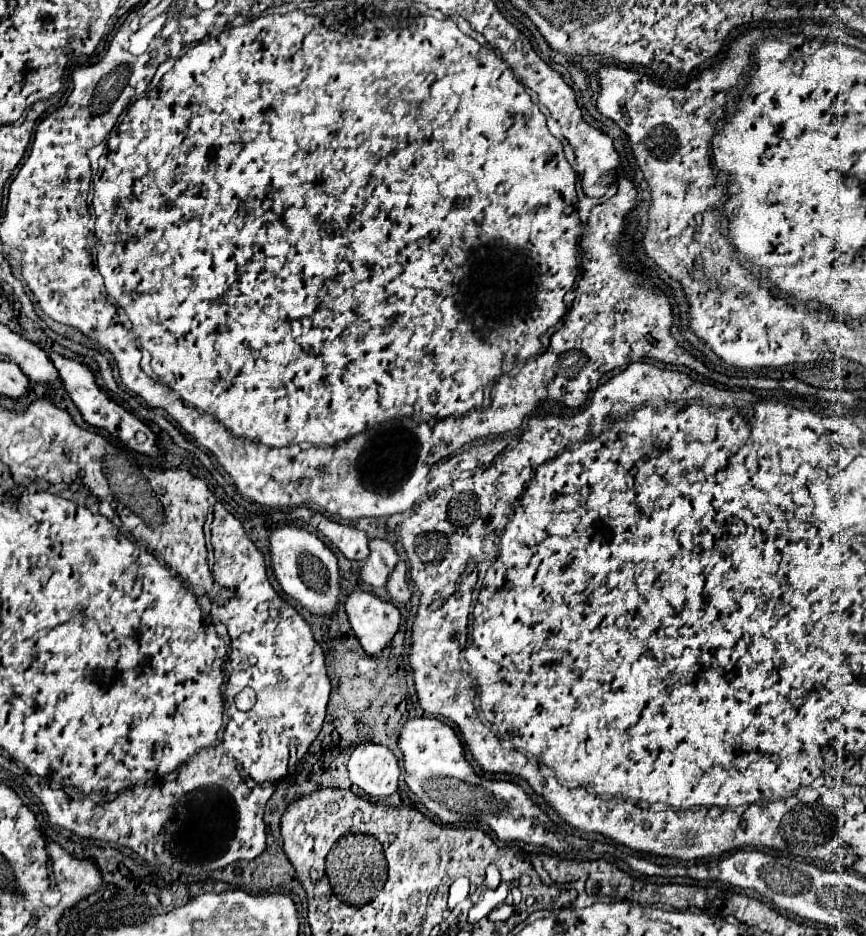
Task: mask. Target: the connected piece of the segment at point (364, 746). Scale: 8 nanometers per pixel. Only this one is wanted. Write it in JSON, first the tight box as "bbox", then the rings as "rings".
{"bbox":[347,742,399,798],"rings":[[[361,742],[347,762],[349,778],[367,796],[387,798],[397,792],[399,766],[393,752],[375,742]]]}

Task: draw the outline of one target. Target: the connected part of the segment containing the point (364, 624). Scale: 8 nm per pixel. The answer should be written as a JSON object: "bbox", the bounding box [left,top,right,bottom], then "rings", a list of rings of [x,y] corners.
{"bbox":[345,590,401,654],"rings":[[[353,590],[345,598],[345,612],[351,618],[351,628],[367,654],[381,652],[395,636],[401,616],[399,610],[379,596]]]}

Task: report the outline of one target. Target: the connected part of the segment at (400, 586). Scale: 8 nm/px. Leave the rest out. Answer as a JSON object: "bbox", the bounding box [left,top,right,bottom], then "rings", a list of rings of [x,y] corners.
{"bbox":[387,560,411,604],"rings":[[[403,560],[397,562],[395,570],[387,578],[387,592],[399,604],[407,604],[411,598],[411,590],[407,584],[407,564]]]}

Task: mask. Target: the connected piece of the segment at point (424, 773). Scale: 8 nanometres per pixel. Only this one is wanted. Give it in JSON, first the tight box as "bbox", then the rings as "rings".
{"bbox":[399,718,589,846],"rings":[[[413,718],[399,730],[399,748],[405,762],[405,782],[413,794],[443,824],[487,824],[503,842],[525,842],[533,846],[589,846],[587,840],[565,832],[547,830],[549,818],[525,794],[525,790],[507,780],[479,778],[465,760],[463,746],[455,730],[437,718]]]}

